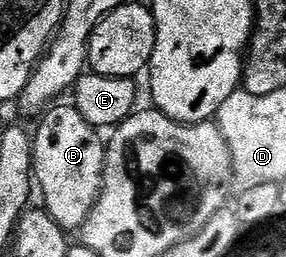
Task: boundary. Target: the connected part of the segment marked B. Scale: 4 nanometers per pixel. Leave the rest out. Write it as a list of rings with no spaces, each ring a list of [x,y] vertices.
[[[59,102],[47,109],[38,121],[39,129],[34,129],[31,146],[31,162],[33,165],[33,180],[37,192],[43,195],[42,207],[64,230],[82,229],[83,223],[89,218],[93,206],[97,202],[99,192],[103,189],[103,157],[105,155],[104,137],[81,118],[81,114],[70,103]]]

